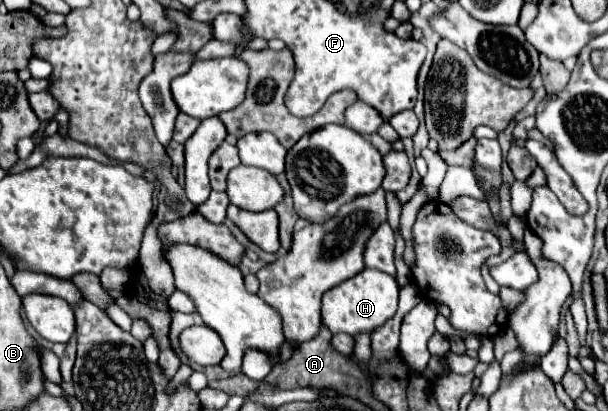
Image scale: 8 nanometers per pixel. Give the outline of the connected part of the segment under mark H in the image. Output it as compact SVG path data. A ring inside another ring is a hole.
M364 269L352 279L332 287L322 297L322 323L330 329L330 333L372 333L380 325L384 325L398 309L398 283L392 275L386 275L378 269Z

